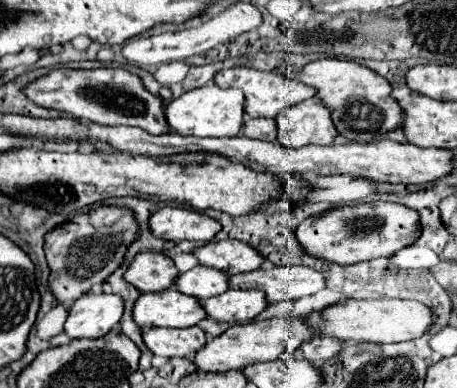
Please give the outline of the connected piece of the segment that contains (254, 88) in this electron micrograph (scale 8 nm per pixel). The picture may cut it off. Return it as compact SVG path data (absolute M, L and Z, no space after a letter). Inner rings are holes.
M233 67L233 69L219 71L215 75L215 85L223 87L223 89L227 89L227 87L241 89L245 93L249 117L273 117L275 119L275 115L279 115L279 111L287 109L289 105L295 105L295 103L301 103L303 99L315 97L315 89L307 87L303 81L285 77L281 73L265 73L265 71L247 69L247 67Z

